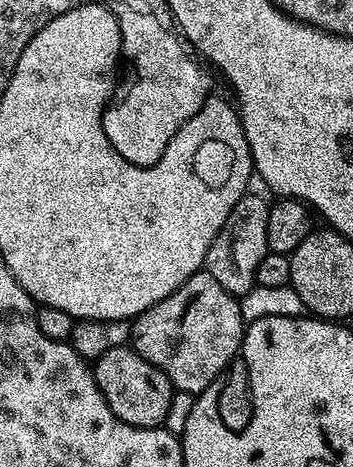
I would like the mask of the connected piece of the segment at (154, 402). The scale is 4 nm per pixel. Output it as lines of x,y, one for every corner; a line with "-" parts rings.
121,345
112,347
112,351
104,351
98,360
93,362
94,378
112,411
124,423
132,427
156,429
167,424
166,416
174,405
176,390
170,381
148,359
139,355
133,347

